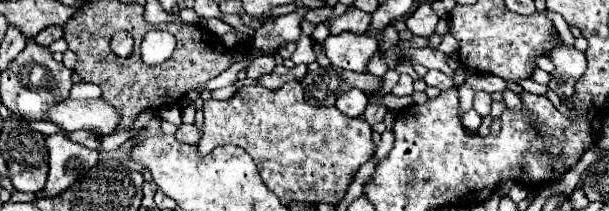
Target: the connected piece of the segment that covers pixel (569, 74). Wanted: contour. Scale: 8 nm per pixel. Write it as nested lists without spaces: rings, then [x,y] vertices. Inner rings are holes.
[[[560,40],[556,42],[558,44],[546,54],[556,66],[556,72],[550,72],[548,88],[554,90],[558,96],[568,98],[570,94],[574,94],[574,84],[586,70],[586,56],[574,46],[566,46]]]

